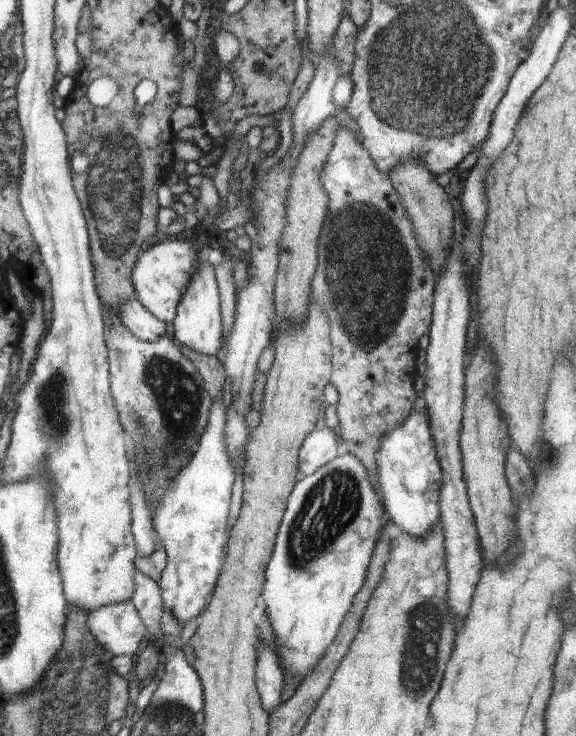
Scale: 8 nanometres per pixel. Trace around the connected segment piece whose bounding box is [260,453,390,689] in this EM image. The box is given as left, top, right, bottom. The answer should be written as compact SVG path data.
M347 453L344 456L337 456L334 460L327 462L322 468L319 468L310 476L301 478L296 481L295 487L287 498L287 505L276 535L273 553L270 562L266 565L264 571L264 582L261 586L260 601L265 604L265 615L271 624L274 635L275 648L279 658L279 667L283 670L283 675L293 681L296 689L301 682L316 668L320 659L325 655L326 649L335 641L336 635L340 630L344 616L354 602L356 593L363 587L367 570L378 540L380 531L390 521L385 518L386 512L382 506L382 500L376 494L374 487L371 485L367 470L362 466L360 460L353 454Z

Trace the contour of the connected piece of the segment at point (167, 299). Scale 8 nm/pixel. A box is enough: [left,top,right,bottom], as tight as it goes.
[131,239,199,325]

